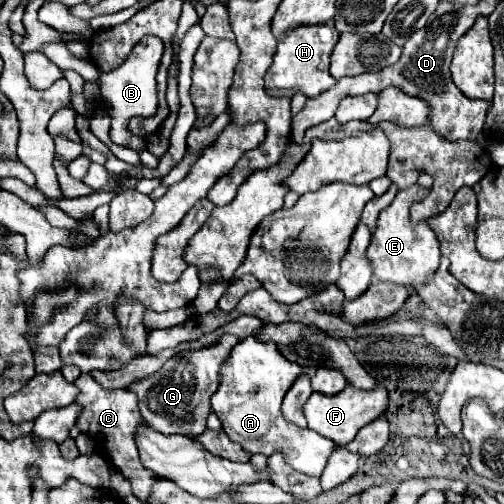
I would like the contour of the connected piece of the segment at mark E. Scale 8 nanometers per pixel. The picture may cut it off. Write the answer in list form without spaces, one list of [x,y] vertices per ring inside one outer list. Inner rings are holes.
[[[413,184],[411,188],[399,190],[395,200],[379,212],[377,228],[371,236],[371,244],[367,248],[369,260],[373,260],[375,276],[385,282],[395,282],[401,286],[411,286],[413,282],[425,282],[429,276],[433,276],[437,264],[439,264],[439,240],[429,228],[425,220],[413,222],[409,216],[409,208],[423,200],[429,194],[429,188],[423,188],[419,184]]]

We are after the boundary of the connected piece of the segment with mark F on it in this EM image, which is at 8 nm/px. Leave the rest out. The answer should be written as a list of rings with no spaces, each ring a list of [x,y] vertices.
[[[347,384],[345,390],[341,390],[335,396],[313,392],[309,400],[305,402],[303,410],[305,410],[305,418],[311,430],[319,432],[325,438],[331,438],[337,444],[347,446],[365,424],[369,424],[371,420],[387,412],[387,390],[383,386],[377,386],[375,390],[359,390]]]

